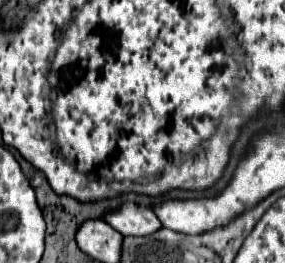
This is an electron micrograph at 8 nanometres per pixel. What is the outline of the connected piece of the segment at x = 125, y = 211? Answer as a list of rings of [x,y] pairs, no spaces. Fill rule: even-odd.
[[[125,201],[117,211],[107,213],[103,219],[121,235],[149,235],[161,229],[161,221],[155,217],[155,213],[149,207],[133,201]]]

